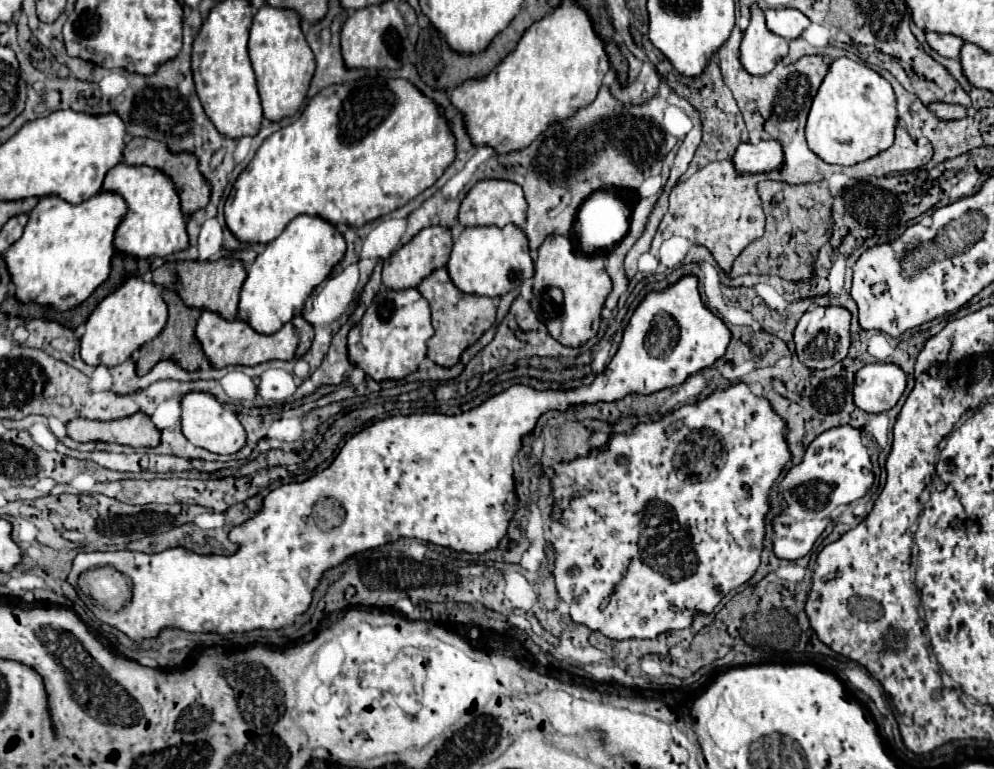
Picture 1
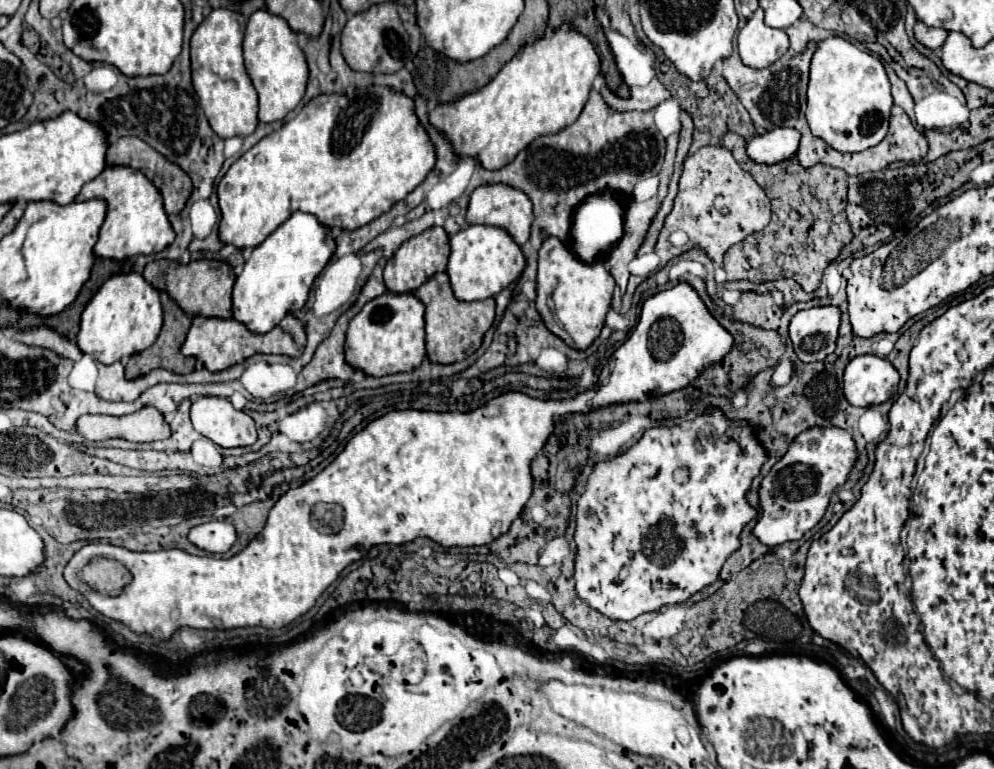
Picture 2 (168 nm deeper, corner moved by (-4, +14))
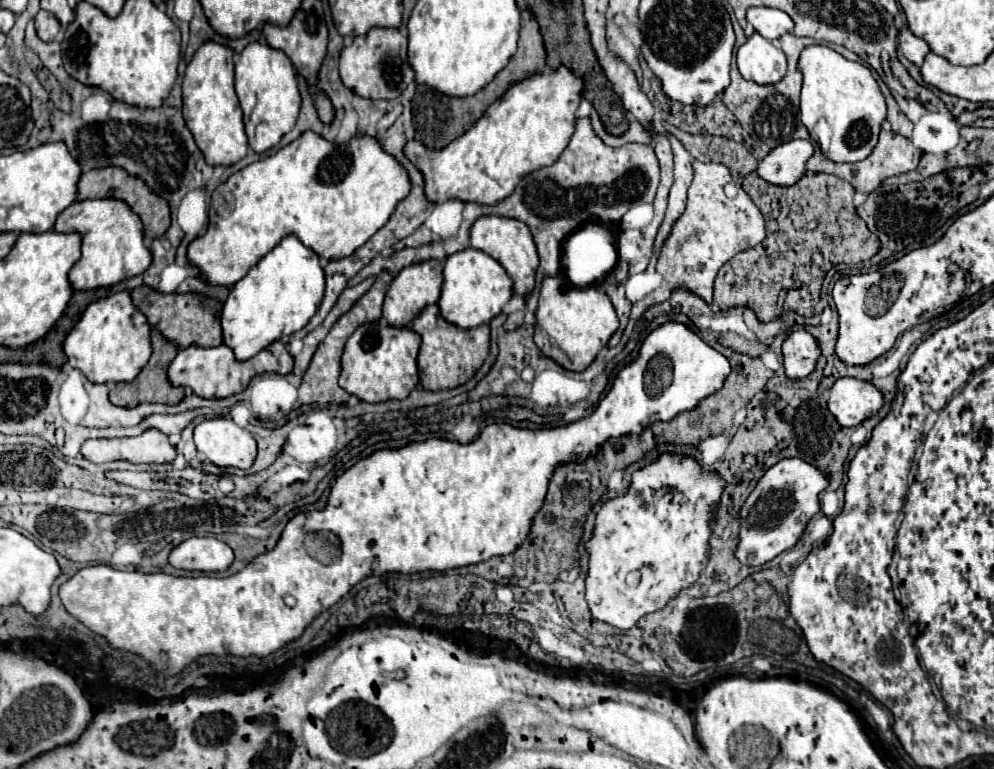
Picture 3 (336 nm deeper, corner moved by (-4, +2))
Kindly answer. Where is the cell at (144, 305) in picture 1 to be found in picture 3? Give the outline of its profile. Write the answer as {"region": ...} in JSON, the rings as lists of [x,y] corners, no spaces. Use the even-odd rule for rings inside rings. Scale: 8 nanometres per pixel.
{"region":[[[128,290],[92,302],[64,340],[64,352],[72,368],[78,368],[96,384],[134,380],[150,360],[150,348],[150,322],[134,308]]]}

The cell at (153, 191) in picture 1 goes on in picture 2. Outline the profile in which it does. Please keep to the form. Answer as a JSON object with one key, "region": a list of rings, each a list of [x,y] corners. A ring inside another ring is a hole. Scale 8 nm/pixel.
{"region":[[[104,168],[100,176],[82,186],[80,194],[74,202],[86,202],[100,198],[106,202],[106,218],[100,226],[100,236],[94,246],[96,258],[112,258],[126,260],[134,256],[150,256],[162,252],[174,240],[174,230],[168,222],[166,212],[162,212],[162,200],[158,200],[158,192],[154,192],[154,184],[142,176],[142,172],[134,172],[132,168]]]}

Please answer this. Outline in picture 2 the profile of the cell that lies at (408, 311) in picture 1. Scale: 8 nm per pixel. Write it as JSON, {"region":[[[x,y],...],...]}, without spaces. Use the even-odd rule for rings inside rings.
{"region":[[[392,294],[370,300],[348,324],[346,330],[346,364],[366,376],[386,376],[410,372],[426,356],[424,348],[424,304],[414,294]]]}

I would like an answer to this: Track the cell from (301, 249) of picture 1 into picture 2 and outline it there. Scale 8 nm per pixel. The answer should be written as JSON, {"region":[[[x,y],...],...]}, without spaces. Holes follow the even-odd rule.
{"region":[[[294,212],[284,224],[280,224],[260,246],[256,246],[250,254],[250,258],[244,264],[242,274],[234,282],[234,292],[232,292],[232,318],[242,322],[250,332],[254,334],[266,334],[278,322],[286,316],[292,314],[300,308],[304,308],[310,288],[316,280],[316,276],[324,270],[328,260],[334,254],[334,238],[330,236],[330,230],[324,228],[316,216],[304,214],[304,212]]]}

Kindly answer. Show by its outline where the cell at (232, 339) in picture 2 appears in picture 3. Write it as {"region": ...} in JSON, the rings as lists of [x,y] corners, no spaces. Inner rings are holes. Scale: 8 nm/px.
{"region":[[[188,346],[172,360],[168,368],[168,378],[174,386],[190,386],[194,394],[204,398],[226,398],[232,394],[242,392],[252,376],[262,372],[280,372],[278,360],[272,356],[270,350],[262,350],[252,360],[236,360],[234,352],[230,348],[214,346],[214,348],[200,348],[200,346]]]}

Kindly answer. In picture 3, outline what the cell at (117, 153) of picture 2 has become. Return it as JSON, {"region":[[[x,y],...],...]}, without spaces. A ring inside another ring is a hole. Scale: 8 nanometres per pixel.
{"region":[[[98,168],[84,172],[78,182],[78,198],[86,200],[86,198],[106,198],[106,196],[128,202],[132,210],[142,218],[144,232],[148,238],[160,238],[170,228],[170,204],[166,204],[166,198],[158,196],[156,192],[150,192],[150,188],[146,188],[146,182],[138,180],[138,176],[122,172],[122,168]]]}

